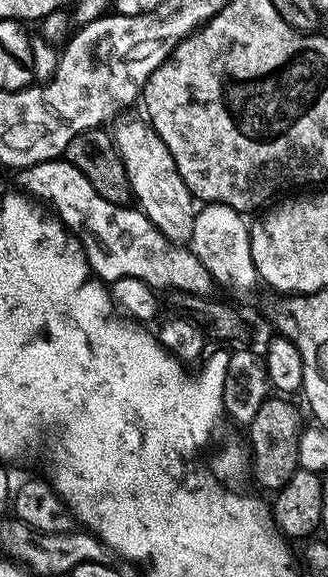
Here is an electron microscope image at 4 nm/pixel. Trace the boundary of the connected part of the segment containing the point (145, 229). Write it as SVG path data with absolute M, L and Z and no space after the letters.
M66 158L37 162L22 169L18 176L18 187L50 205L54 215L63 221L63 226L83 243L87 267L98 279L110 282L128 276L139 279L151 290L171 288L172 293L212 295L213 281L209 270L205 270L201 258L194 256L190 247L165 238L165 234L161 234L138 207L114 204L101 198L101 194L93 190L93 182L89 182L89 178Z

